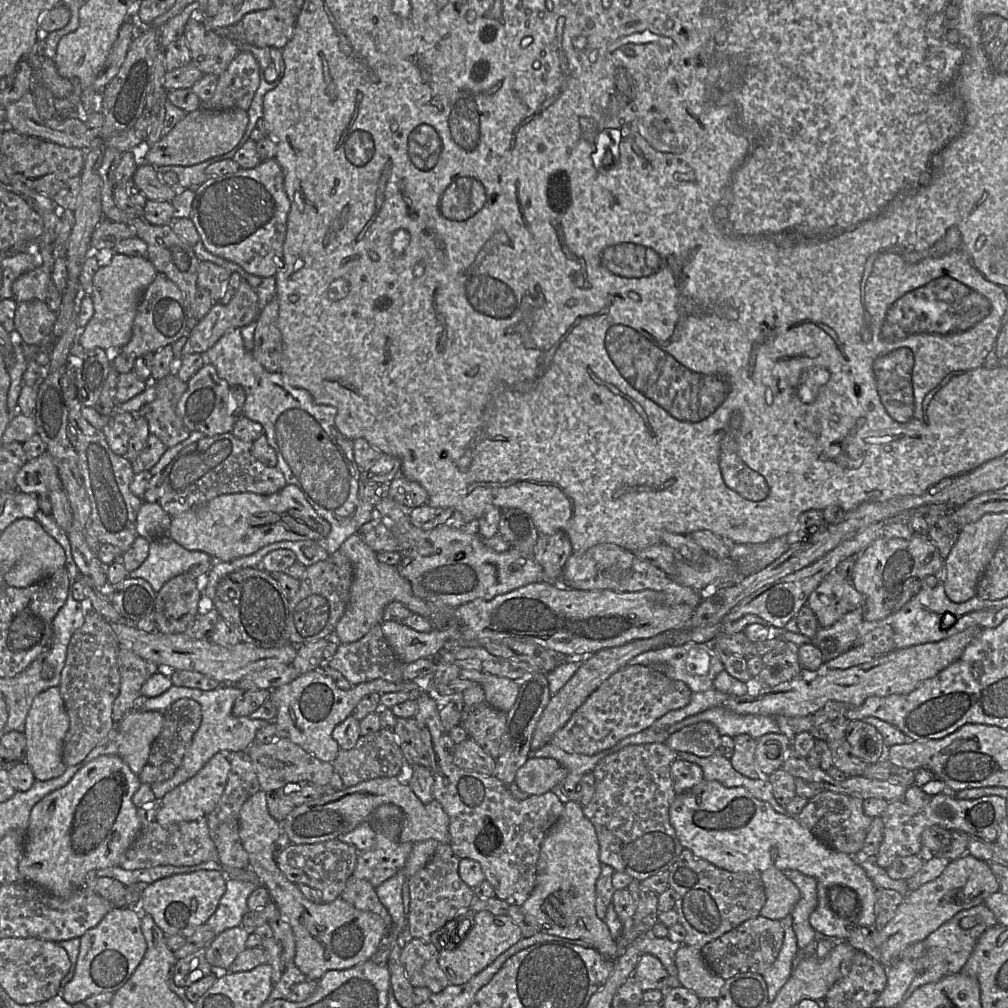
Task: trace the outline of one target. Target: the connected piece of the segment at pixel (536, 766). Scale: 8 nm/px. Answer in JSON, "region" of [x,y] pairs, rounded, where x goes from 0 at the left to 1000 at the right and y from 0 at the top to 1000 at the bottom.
{"region":[[[526,750],[513,765],[511,776],[525,790],[541,788],[560,774],[563,764],[551,753]]]}

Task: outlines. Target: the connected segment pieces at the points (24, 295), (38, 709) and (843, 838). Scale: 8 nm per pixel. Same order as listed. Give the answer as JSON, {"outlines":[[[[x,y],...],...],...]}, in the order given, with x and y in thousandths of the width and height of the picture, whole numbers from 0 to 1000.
{"outlines":[[[[40,263],[21,273],[13,280],[13,297],[17,301],[30,298],[45,299],[50,280],[52,280],[50,266]]],[[[58,682],[49,683],[34,692],[23,727],[27,734],[24,755],[32,763],[36,775],[57,772],[64,766],[65,760],[62,753],[62,743],[68,717],[68,710]]],[[[816,785],[802,794],[791,812],[810,831],[825,842],[849,849],[857,839],[866,813],[857,807],[856,795],[854,792],[843,789]]]]}

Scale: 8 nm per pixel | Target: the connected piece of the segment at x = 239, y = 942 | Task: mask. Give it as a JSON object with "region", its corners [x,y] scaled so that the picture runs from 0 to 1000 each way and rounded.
{"region":[[[235,919],[214,928],[204,939],[204,951],[211,964],[226,964],[235,947],[244,941],[244,933],[250,923]]]}

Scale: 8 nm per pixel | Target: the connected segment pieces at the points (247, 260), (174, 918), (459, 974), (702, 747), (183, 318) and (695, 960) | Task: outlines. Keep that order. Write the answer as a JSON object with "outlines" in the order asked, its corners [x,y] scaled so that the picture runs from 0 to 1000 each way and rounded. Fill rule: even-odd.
{"outlines":[[[[270,157],[258,161],[258,163],[249,168],[238,167],[237,169],[228,173],[206,177],[198,185],[188,187],[193,188],[188,218],[191,220],[197,232],[198,239],[201,241],[203,246],[214,254],[236,262],[247,272],[257,274],[259,276],[273,274],[281,261],[281,246],[285,229],[285,215],[288,207],[288,200],[282,187],[282,172],[274,158]]],[[[216,863],[175,867],[146,877],[138,903],[149,908],[164,928],[189,929],[213,905],[224,883],[224,868]]],[[[483,904],[471,906],[470,919],[450,943],[436,943],[435,956],[445,977],[458,977],[488,956],[498,945],[518,932],[516,921],[504,908],[489,908]]],[[[692,716],[667,727],[660,738],[672,747],[683,746],[701,752],[714,740],[715,730],[710,720]]],[[[157,270],[137,303],[129,338],[111,350],[123,351],[134,356],[149,349],[153,350],[179,336],[185,329],[186,317],[186,308],[179,287],[164,272]]],[[[677,937],[671,944],[670,957],[676,978],[688,984],[695,992],[703,990],[711,991],[713,989],[719,972],[702,957],[695,941]]]]}

